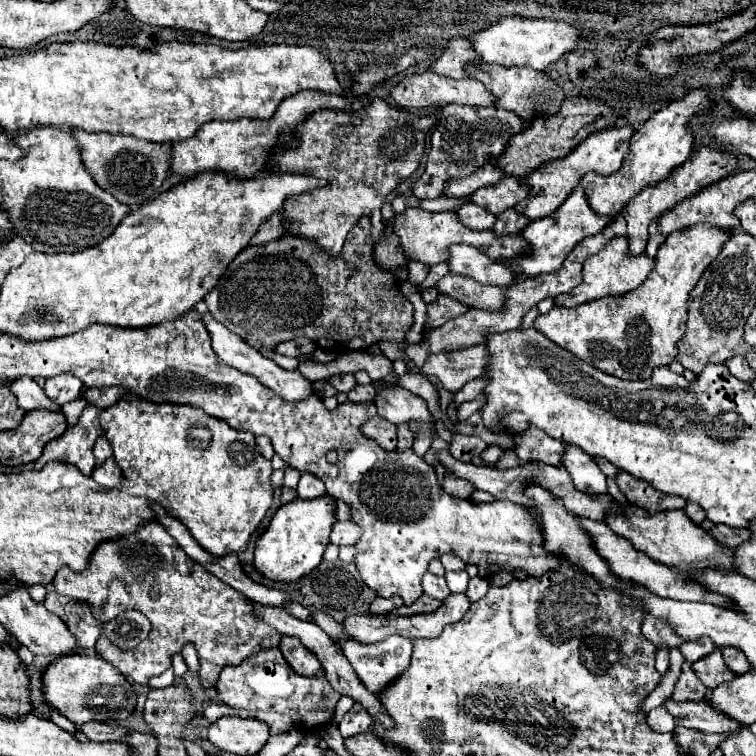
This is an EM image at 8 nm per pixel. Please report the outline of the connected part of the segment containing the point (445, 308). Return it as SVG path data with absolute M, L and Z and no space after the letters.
M440 293L438 299L434 303L428 305L428 313L426 313L426 323L424 323L424 329L438 329L442 327L446 321L458 317L458 315L464 315L464 311L468 311L470 307L452 299L450 295L444 295Z

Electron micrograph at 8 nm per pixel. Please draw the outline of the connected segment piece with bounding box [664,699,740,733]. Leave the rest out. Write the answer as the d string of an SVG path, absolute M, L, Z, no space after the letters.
M668 699L664 707L680 727L696 729L702 733L726 733L726 731L740 729L740 723L732 723L732 719L724 719L724 715L716 715L716 711L708 707L706 699L700 703L694 703L694 701L676 703Z

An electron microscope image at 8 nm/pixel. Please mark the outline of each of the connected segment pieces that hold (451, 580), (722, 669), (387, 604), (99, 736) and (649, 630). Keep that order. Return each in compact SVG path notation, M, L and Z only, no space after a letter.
M466 571L446 573L444 579L446 579L446 583L448 583L448 587L450 587L452 593L464 593L464 591L466 591L466 585L468 585L468 581L470 581L470 577L468 577Z
M716 649L714 653L710 653L710 655L694 661L692 669L694 669L696 677L708 687L708 691L712 691L716 685L720 685L720 683L730 681L730 679L736 677L736 673L726 667L720 649Z
M376 597L370 605L370 613L372 615L384 615L388 611L394 611L398 607L402 607L404 601L400 597L390 597L390 599L384 599L384 597Z
M90 721L84 725L76 725L76 731L82 731L90 741L94 743L104 743L104 741L120 741L120 737L126 737L126 729L112 729L106 723L100 721Z
M644 615L642 635L650 639L656 647L680 647L684 643L684 639L672 631L668 621L662 621L652 615Z

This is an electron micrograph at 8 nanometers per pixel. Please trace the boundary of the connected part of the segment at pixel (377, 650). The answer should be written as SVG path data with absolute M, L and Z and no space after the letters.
M392 635L374 645L346 641L340 643L340 647L360 681L372 693L382 693L388 685L392 685L408 669L412 655L412 641L400 635Z

